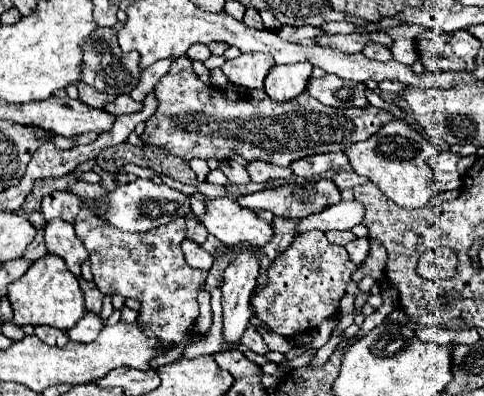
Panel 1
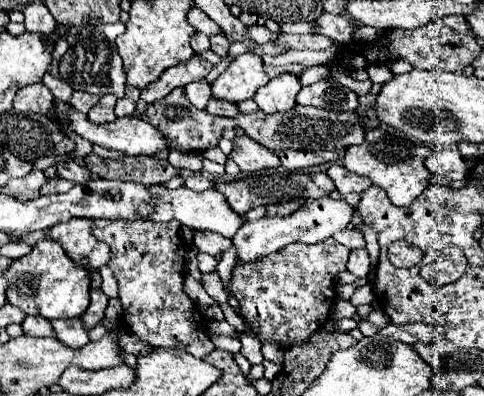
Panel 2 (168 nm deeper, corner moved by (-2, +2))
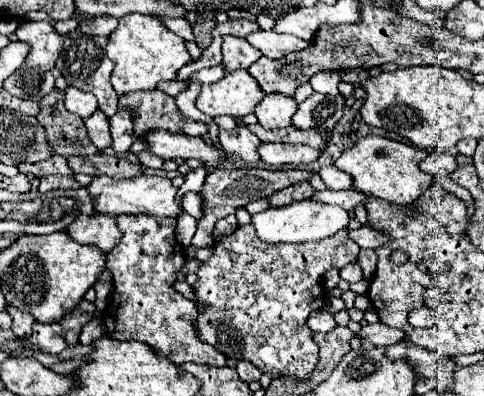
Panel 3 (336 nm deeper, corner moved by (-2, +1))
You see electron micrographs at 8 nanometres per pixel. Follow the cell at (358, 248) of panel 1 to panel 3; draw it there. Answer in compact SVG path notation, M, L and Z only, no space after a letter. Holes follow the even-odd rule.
M347 264L345 268L341 268L341 272L339 272L339 276L341 276L341 280L345 280L345 282L359 282L361 278L363 278L363 274L361 274L361 268L357 266L357 264Z

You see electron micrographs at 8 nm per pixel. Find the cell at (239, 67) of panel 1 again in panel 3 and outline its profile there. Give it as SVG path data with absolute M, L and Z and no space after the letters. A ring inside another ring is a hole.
M235 70L215 84L201 86L195 106L211 118L223 114L243 118L255 112L255 106L263 96L259 84L255 84L255 78L251 78L247 70Z

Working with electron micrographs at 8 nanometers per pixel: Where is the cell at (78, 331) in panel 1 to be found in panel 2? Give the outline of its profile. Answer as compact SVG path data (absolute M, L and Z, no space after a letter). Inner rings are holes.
M71 319L71 321L51 321L57 339L65 345L77 349L89 343L89 331L83 325L83 319Z

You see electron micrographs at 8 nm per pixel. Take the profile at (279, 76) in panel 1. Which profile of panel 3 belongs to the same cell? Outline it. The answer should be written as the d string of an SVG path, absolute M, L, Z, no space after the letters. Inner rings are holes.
M269 94L255 108L259 124L265 130L279 130L291 126L291 116L297 112L297 102L283 94Z

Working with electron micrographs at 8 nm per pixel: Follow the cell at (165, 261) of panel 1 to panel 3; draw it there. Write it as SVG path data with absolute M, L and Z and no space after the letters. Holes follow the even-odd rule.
M121 214L117 216L117 224L119 224L119 230L123 232L123 238L107 254L107 270L113 278L113 288L115 288L111 308L105 314L107 336L115 340L145 342L161 358L167 358L177 364L195 362L195 364L209 364L209 366L225 366L227 358L219 350L215 350L213 346L197 338L197 332L193 326L195 316L197 316L195 304L171 288L171 284L175 282L175 274L185 264L183 246L175 242L175 218L151 218L147 214L135 214L135 216Z

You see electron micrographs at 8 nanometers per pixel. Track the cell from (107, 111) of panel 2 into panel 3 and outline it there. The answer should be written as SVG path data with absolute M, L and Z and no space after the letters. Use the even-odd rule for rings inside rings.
M97 110L89 118L85 118L85 128L87 128L87 136L97 146L99 152L105 150L105 148L109 148L109 144L111 144L109 120L107 120L107 116L101 110Z

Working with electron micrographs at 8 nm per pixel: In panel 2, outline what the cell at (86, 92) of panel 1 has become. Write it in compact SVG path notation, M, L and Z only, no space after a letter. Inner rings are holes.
M75 91L69 105L73 105L75 109L79 109L81 113L89 113L93 109L95 103L99 103L101 97L95 97L95 95L89 95L89 93L83 93L83 91Z

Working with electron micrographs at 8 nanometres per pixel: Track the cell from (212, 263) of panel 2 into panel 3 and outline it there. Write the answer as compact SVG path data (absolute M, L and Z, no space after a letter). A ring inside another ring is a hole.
M217 168L217 170L209 170L203 190L199 192L199 196L203 198L203 216L197 220L197 232L193 236L193 246L197 248L211 248L213 246L213 226L217 220L235 214L237 208L259 200L259 198L269 198L273 192L291 186L295 182L307 180L311 176L311 172L307 170L261 170L261 168Z

